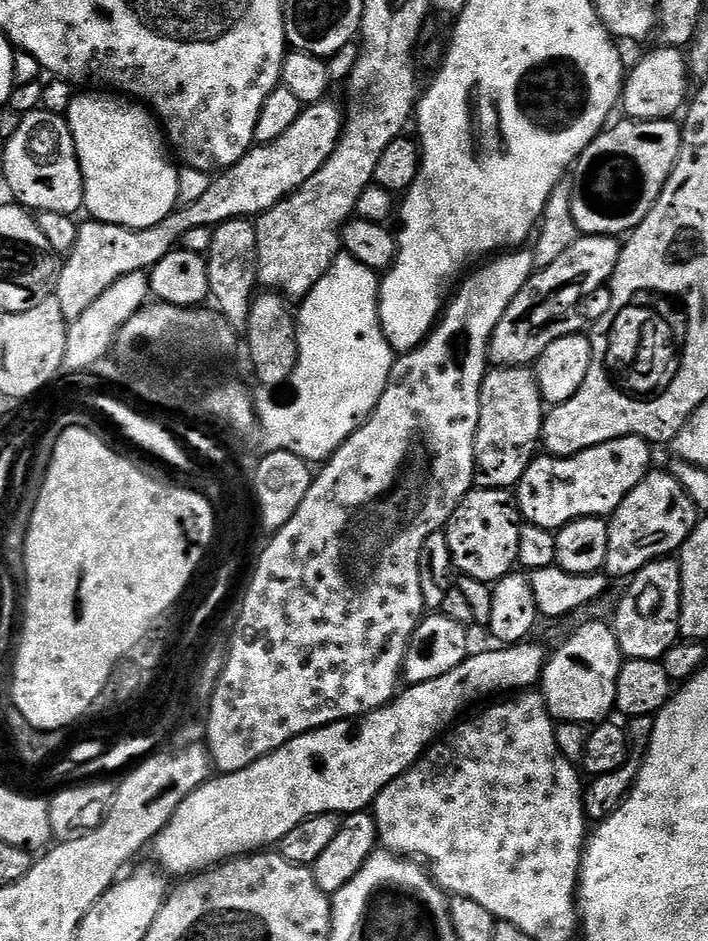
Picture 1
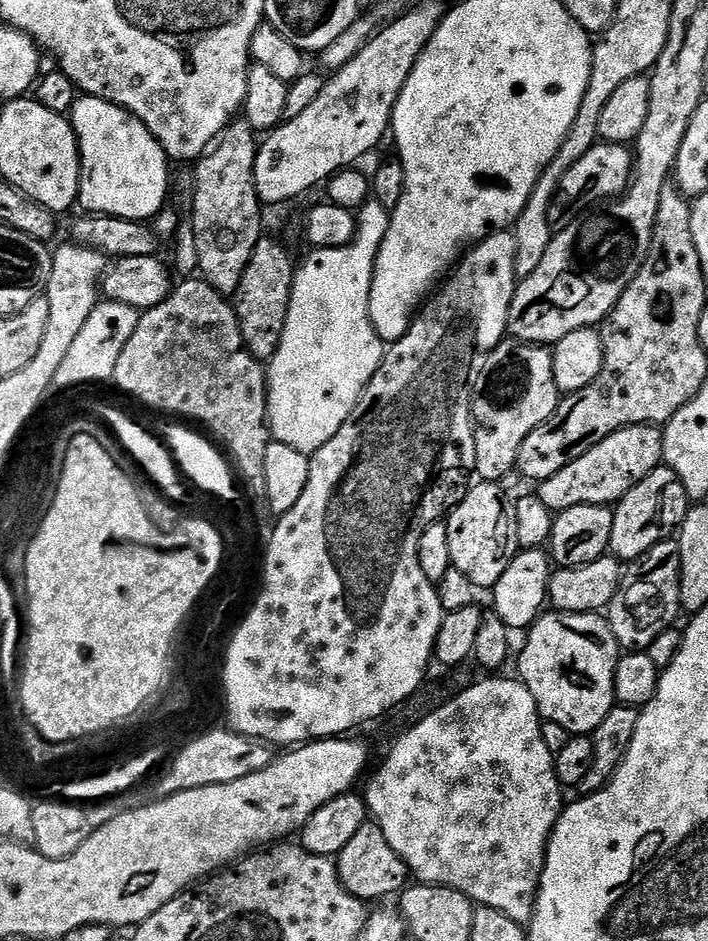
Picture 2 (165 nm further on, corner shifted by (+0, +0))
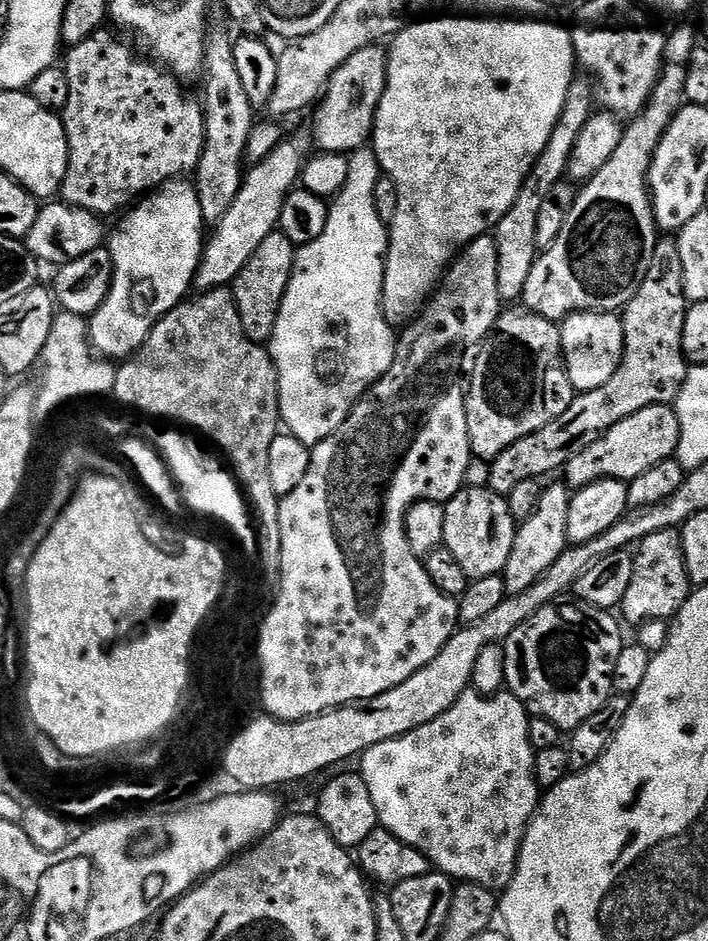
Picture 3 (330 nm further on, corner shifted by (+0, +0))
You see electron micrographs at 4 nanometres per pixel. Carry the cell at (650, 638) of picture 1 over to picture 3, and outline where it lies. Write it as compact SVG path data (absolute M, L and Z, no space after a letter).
M674 528L658 530L658 534L650 534L646 539L641 540L634 552L634 578L630 578L630 587L626 589L626 598L619 607L619 611L624 612L623 619L625 621L628 619L632 626L639 626L648 620L668 620L675 617L681 606L688 601L689 595L688 571L679 531Z

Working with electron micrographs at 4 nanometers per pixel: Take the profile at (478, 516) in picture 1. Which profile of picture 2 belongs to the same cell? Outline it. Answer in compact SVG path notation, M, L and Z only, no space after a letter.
M476 482L468 489L462 502L447 513L452 567L462 570L477 590L491 590L498 578L506 574L506 566L521 551L518 542L516 505L496 482Z

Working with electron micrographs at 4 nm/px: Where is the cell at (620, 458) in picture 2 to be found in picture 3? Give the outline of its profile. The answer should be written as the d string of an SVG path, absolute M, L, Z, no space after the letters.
M666 404L646 406L642 410L638 410L638 414L630 414L630 418L622 418L622 422L618 422L618 426L610 426L610 430L606 430L602 434L602 438L598 438L598 442L586 446L586 450L582 450L582 454L574 454L574 458L570 458L570 462L564 465L562 476L569 489L585 488L590 486L590 482L599 480L627 482L638 478L638 474L646 474L646 470L658 466L658 462L673 459L682 444L682 420L677 409L676 412L674 409L675 407Z

